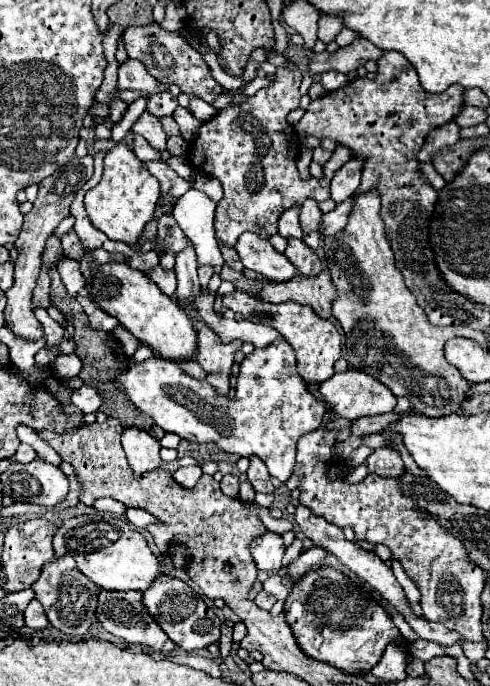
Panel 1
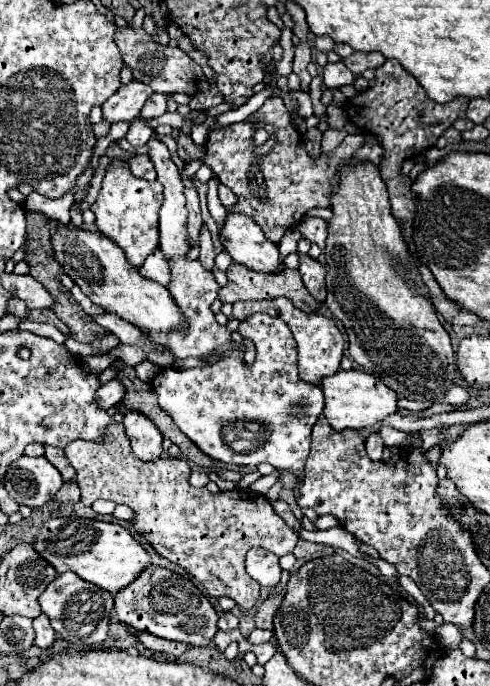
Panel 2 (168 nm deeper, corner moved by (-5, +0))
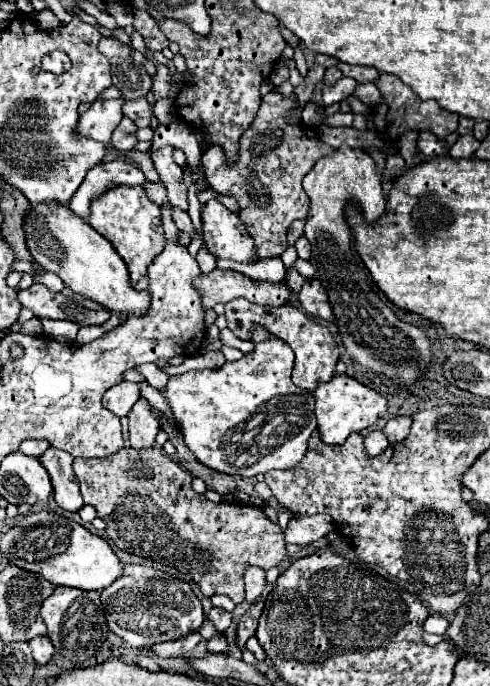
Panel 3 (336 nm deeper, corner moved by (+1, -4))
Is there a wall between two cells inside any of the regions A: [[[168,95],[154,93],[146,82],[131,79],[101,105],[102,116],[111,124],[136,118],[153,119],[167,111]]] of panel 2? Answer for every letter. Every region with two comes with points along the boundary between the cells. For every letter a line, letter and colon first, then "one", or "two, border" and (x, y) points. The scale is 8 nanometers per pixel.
A: two, border (154, 93), (141, 107), (140, 116)

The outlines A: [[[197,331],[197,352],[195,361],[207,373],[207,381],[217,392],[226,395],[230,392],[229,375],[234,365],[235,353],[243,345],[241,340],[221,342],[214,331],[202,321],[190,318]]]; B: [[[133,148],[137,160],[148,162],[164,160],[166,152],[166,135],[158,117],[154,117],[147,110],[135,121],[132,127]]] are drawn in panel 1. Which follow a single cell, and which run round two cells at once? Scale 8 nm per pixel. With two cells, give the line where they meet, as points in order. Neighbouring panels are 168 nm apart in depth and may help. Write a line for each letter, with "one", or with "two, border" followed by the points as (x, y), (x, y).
A: one
B: two, border (134, 134), (140, 134), (164, 155)

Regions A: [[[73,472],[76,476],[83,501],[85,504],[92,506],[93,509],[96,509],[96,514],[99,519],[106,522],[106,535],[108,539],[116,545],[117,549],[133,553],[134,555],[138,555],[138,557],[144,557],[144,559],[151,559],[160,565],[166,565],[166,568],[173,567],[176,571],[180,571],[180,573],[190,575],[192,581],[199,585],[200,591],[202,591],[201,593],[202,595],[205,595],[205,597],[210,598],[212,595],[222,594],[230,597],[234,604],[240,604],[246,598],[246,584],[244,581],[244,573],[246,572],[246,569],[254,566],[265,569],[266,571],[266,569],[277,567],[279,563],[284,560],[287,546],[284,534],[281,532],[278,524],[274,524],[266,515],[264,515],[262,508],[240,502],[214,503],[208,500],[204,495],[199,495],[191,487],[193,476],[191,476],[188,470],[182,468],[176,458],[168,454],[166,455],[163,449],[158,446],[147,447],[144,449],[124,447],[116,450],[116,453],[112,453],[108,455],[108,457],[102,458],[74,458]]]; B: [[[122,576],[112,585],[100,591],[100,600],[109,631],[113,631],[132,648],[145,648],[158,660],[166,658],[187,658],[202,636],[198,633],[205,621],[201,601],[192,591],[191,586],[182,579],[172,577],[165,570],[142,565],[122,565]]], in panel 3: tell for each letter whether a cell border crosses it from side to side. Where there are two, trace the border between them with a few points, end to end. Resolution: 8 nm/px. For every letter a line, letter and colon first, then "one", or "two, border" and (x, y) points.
A: one
B: two, border (197, 631), (188, 632), (173, 640), (156, 643), (149, 650)

